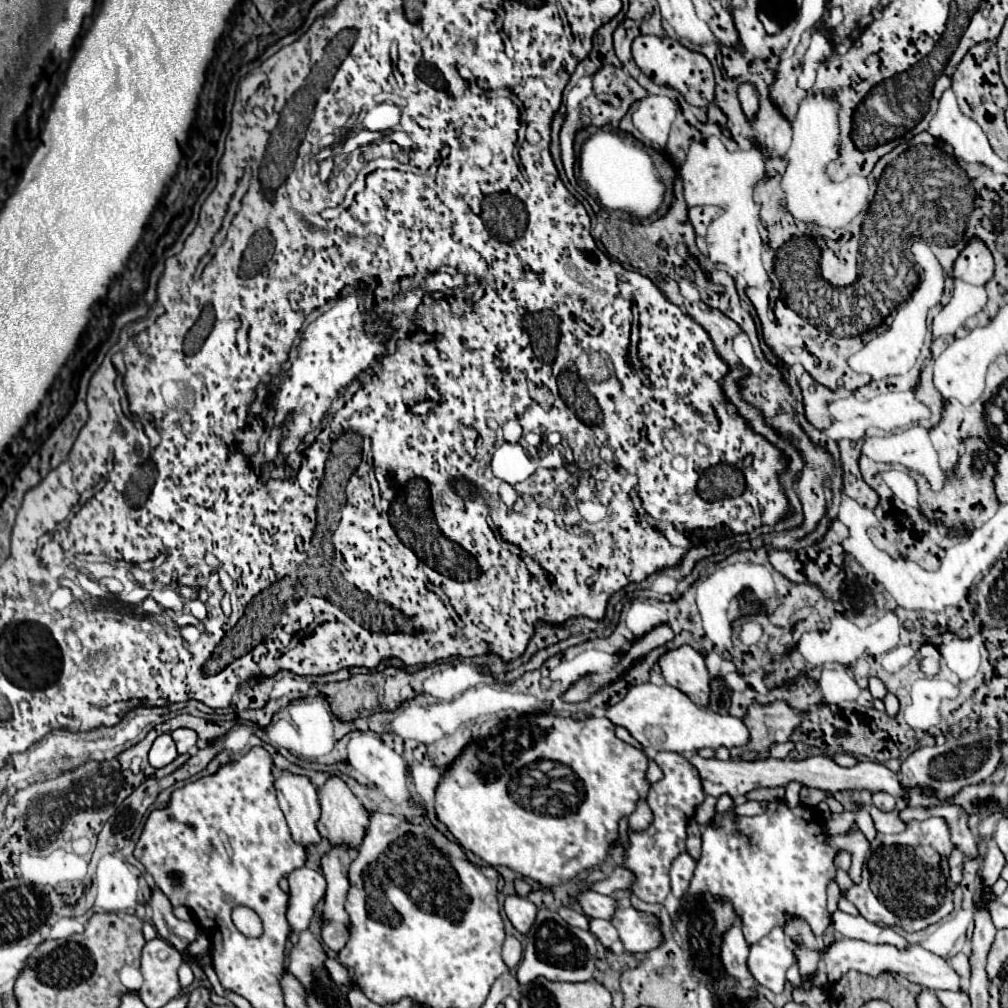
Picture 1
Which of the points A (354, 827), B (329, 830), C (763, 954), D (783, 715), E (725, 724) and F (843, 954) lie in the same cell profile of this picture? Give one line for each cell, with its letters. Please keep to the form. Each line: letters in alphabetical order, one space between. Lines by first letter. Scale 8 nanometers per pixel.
A B
C
D
E
F

